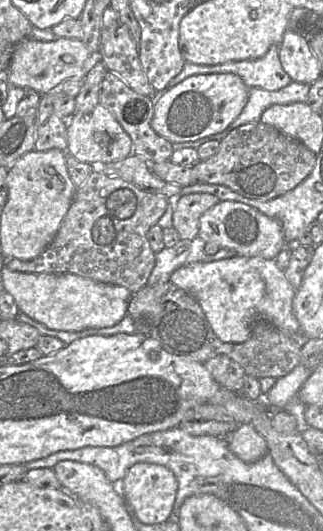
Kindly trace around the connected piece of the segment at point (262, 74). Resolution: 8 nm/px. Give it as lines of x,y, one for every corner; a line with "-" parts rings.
272,45
266,54
258,59
231,61
217,65
198,65
186,62
181,72
168,84
171,88
186,78
199,74
232,73
239,76
246,86
277,91
292,81
280,62
278,45

